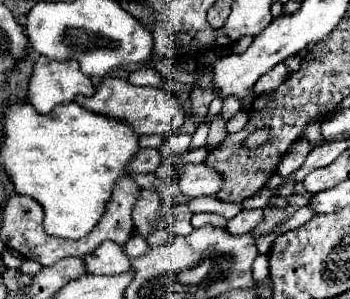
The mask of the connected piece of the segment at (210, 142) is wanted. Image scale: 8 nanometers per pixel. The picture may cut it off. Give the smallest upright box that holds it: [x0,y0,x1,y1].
[207,115,227,151]

